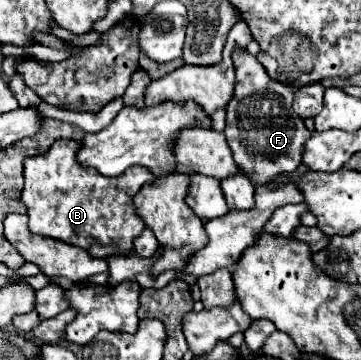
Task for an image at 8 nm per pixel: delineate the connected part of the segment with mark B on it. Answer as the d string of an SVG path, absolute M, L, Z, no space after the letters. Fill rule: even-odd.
M63 139L59 143L53 143L53 147L41 155L27 157L23 161L25 167L25 187L21 191L21 199L27 207L29 215L29 229L37 235L45 235L75 247L81 247L89 251L93 257L107 257L107 255L131 255L133 241L141 235L145 229L143 219L135 213L133 195L143 187L143 183L149 183L153 179L151 171L145 167L129 167L125 175L119 175L115 179L107 179L105 175L99 175L99 171L91 171L89 167L83 167L76 159L81 141Z

